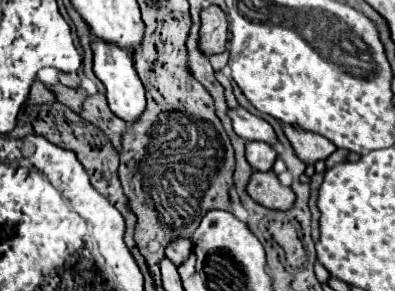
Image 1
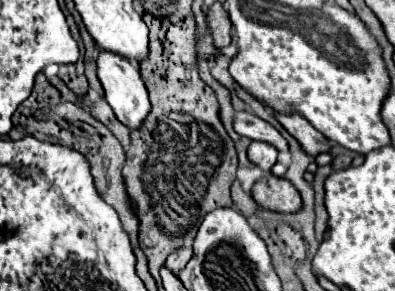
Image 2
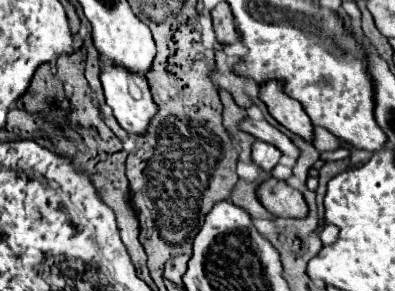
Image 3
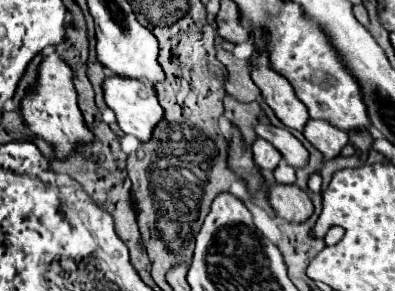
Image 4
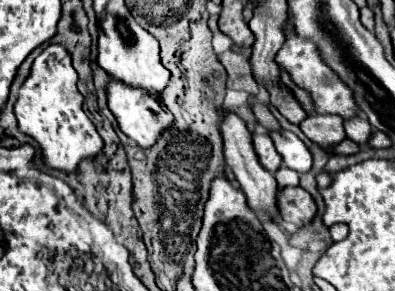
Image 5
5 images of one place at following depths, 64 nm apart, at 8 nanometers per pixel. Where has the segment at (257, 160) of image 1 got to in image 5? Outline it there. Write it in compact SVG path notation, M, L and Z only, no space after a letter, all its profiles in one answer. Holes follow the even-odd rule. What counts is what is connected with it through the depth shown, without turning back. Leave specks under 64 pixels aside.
M254 134L254 140L252 140L252 142L254 142L256 156L258 156L260 164L262 164L264 168L268 168L268 172L274 174L274 172L280 168L282 158L280 158L280 154L276 152L272 140L270 140L266 134Z

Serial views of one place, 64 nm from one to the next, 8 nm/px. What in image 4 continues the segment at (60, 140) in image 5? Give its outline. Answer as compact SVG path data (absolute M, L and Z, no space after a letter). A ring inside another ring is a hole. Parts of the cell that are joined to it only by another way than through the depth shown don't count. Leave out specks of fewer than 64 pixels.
M54 48L44 50L38 82L32 90L28 90L26 98L22 100L20 112L24 116L26 128L30 128L36 136L48 140L54 146L58 158L66 158L70 152L74 152L78 142L92 140L92 132L88 132L88 128L82 124L82 114L78 110L76 90L72 84L72 70Z

